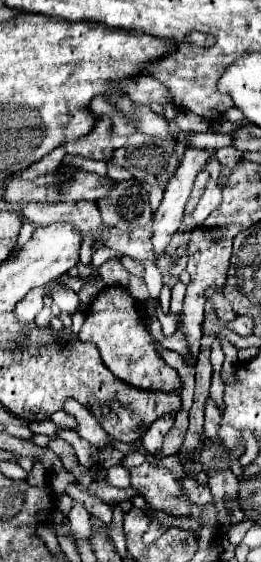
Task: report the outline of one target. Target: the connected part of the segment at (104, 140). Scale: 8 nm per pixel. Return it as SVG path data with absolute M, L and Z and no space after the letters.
M99 117L95 123L95 131L91 131L83 139L69 141L63 147L69 155L79 155L79 157L97 159L97 161L109 161L115 151L111 145L111 119Z

